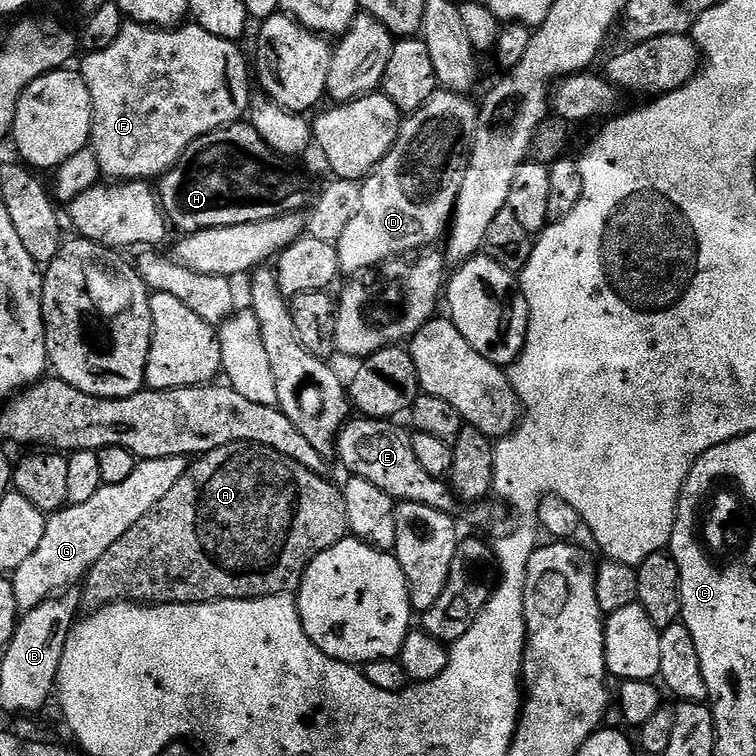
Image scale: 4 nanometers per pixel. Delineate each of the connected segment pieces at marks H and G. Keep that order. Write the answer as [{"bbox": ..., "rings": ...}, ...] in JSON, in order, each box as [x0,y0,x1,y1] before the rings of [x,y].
[{"bbox":[159,123,308,234],"rings":[[[247,123],[229,124],[226,128],[217,128],[214,135],[195,140],[182,154],[180,161],[159,177],[160,207],[168,217],[169,225],[175,231],[177,228],[180,234],[214,230],[222,226],[246,226],[286,216],[290,212],[300,212],[300,195],[307,190],[308,180],[292,164],[295,163],[286,162],[279,152],[268,147]]]},{"bbox":[11,456,190,610],"rings":[[[171,456],[170,458],[154,458],[140,460],[134,474],[126,478],[126,482],[105,484],[94,494],[94,498],[81,504],[68,504],[58,512],[47,517],[42,534],[42,543],[38,550],[18,566],[18,570],[11,573],[12,590],[16,599],[16,607],[27,610],[38,606],[43,600],[51,600],[53,596],[71,589],[75,582],[83,581],[88,571],[162,498],[178,483],[178,478],[186,474],[190,460],[187,456]]]}]

